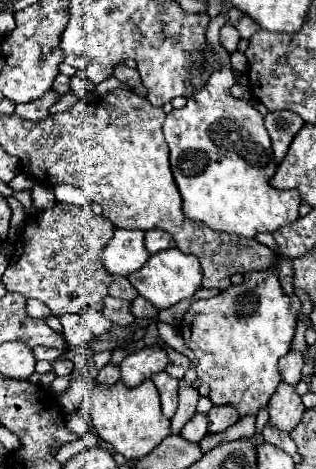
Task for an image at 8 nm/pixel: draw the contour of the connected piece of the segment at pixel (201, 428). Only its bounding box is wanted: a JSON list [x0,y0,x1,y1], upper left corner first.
[182,413,208,443]

